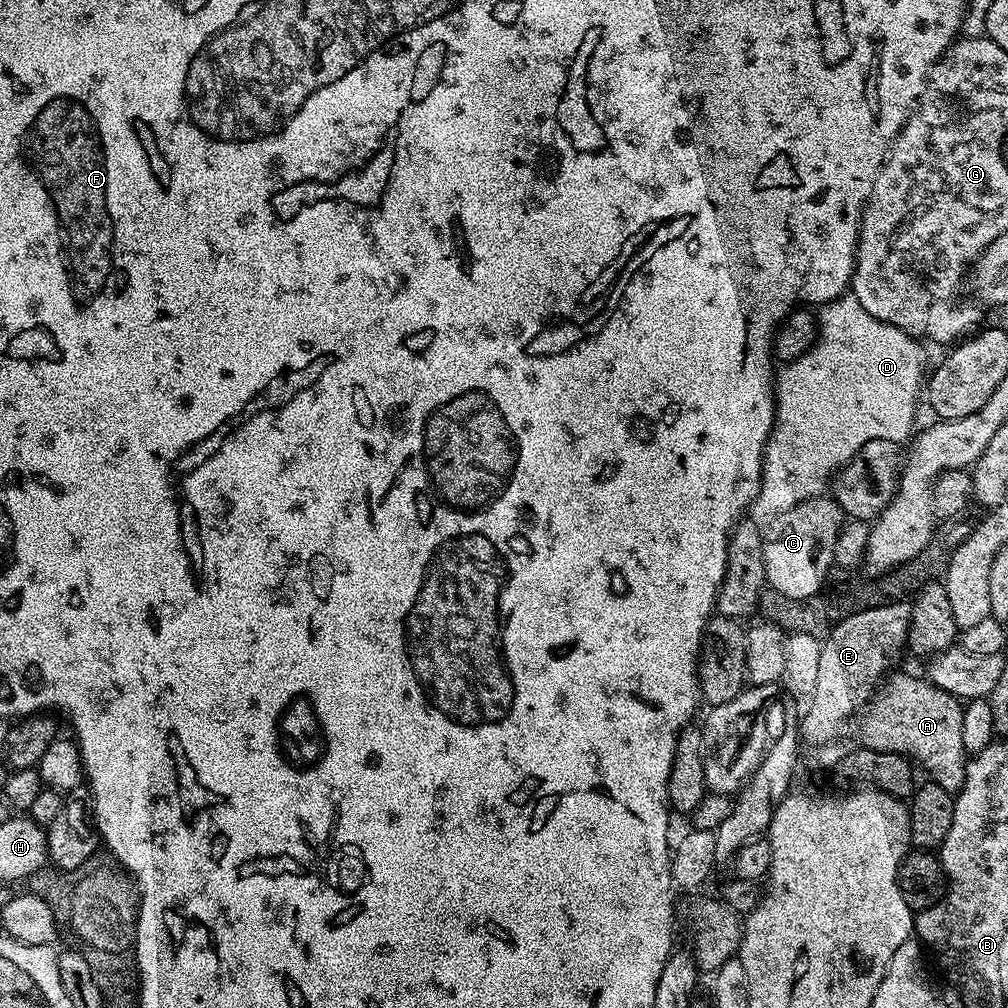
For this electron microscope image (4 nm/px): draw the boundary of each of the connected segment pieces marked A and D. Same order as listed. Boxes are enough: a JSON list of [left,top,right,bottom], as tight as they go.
[[860,674,966,794],[750,294,929,525]]

